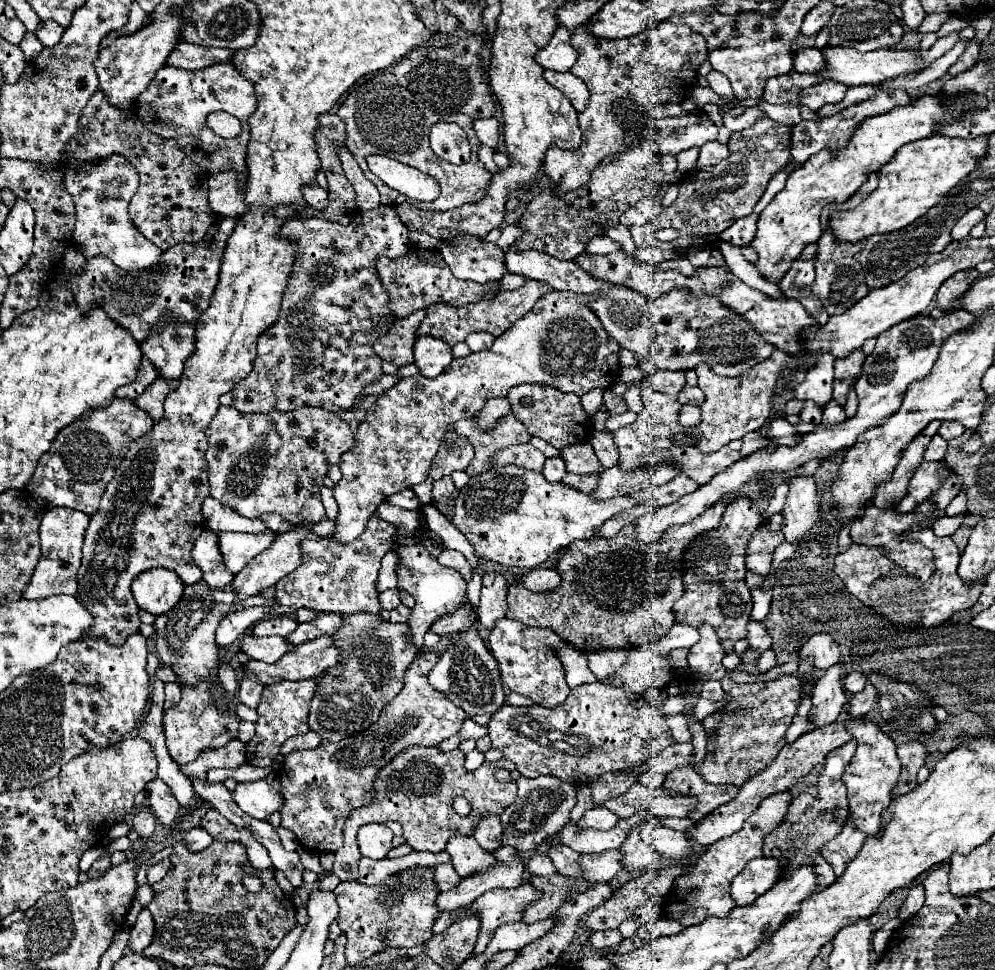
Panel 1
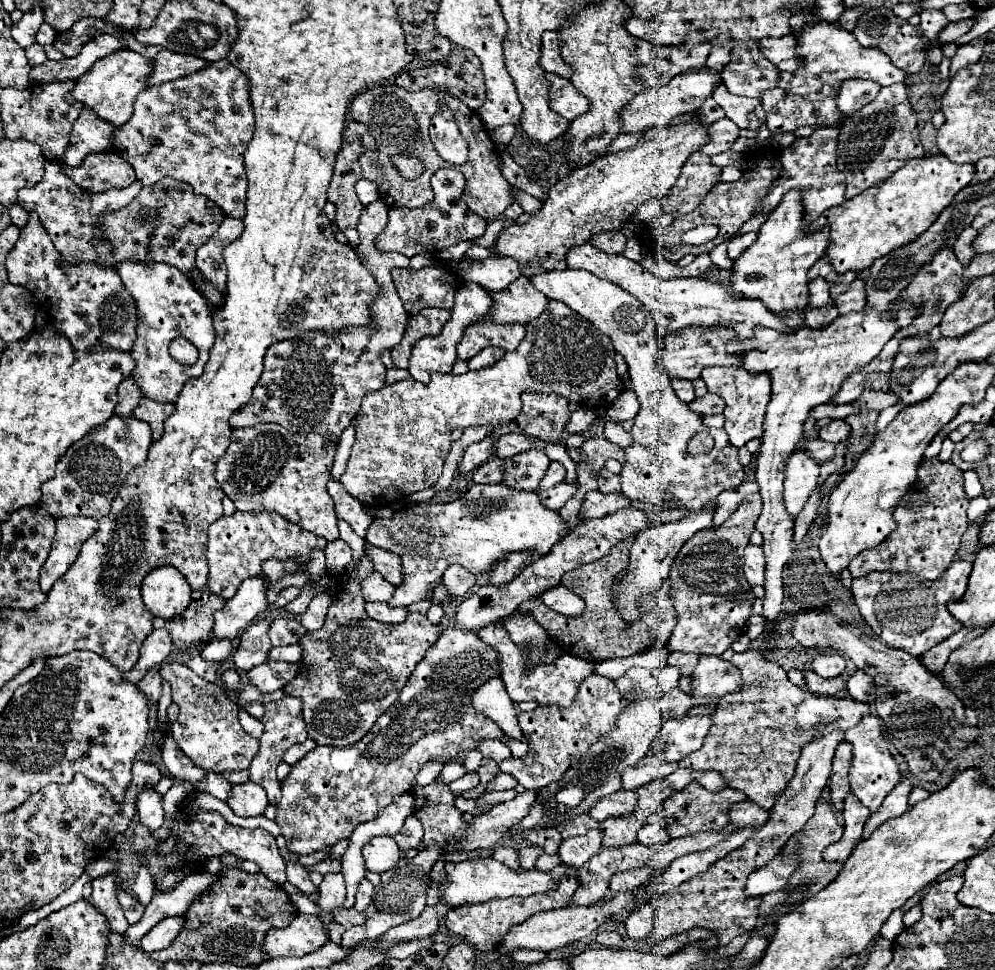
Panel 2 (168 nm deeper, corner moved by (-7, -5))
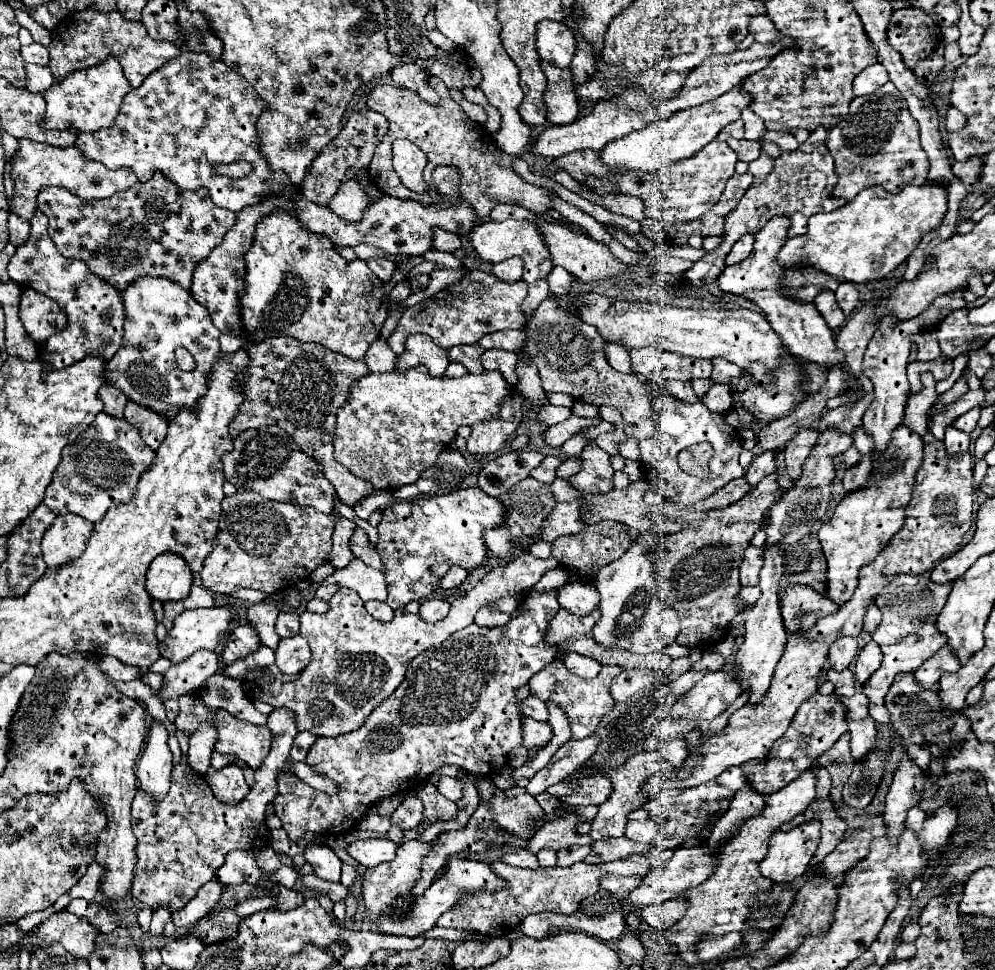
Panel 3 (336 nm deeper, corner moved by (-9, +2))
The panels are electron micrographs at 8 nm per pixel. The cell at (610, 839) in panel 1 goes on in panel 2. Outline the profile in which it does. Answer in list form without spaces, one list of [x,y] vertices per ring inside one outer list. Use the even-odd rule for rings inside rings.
[[[640,813],[640,819],[636,815],[630,815],[630,817],[616,817],[616,819],[602,821],[600,823],[600,829],[604,833],[602,845],[622,847],[622,845],[636,843],[636,833],[646,823],[646,819],[648,819],[648,813]]]

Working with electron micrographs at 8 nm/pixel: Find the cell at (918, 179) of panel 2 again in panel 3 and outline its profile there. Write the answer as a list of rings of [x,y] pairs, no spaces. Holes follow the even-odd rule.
[[[924,184],[924,186],[906,186],[900,194],[888,194],[880,186],[868,188],[860,192],[858,198],[848,202],[846,206],[828,212],[828,214],[814,214],[808,220],[808,232],[796,238],[786,240],[782,250],[778,252],[778,262],[784,268],[800,268],[810,266],[824,274],[830,274],[838,282],[878,282],[886,280],[900,264],[906,262],[910,252],[916,248],[920,238],[940,226],[942,218],[946,214],[946,186],[942,184]]]

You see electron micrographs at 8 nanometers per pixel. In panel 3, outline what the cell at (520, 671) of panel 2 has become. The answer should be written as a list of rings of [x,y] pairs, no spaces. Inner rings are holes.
[[[484,606],[476,612],[474,616],[474,622],[478,626],[488,626],[488,628],[494,628],[494,626],[504,626],[506,622],[510,620],[510,614],[506,612],[500,612],[496,608],[490,608],[490,606]]]

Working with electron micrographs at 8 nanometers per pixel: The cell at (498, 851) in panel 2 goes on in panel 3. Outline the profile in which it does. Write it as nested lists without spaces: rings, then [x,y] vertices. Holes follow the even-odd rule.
[[[512,850],[502,856],[502,862],[510,866],[518,866],[518,868],[538,868],[540,866],[530,850]]]

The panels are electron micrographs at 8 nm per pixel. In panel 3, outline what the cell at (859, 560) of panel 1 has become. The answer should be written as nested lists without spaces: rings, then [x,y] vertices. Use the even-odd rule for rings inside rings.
[[[898,574],[886,580],[888,584],[876,598],[876,606],[882,610],[882,622],[872,634],[872,640],[878,642],[878,646],[884,652],[884,662],[868,678],[868,682],[862,684],[862,692],[870,698],[870,716],[878,724],[888,722],[888,710],[884,706],[884,696],[888,694],[890,684],[894,682],[896,674],[902,672],[914,672],[916,666],[922,666],[940,646],[946,644],[946,636],[938,632],[936,628],[936,618],[946,604],[946,596],[952,588],[952,584],[934,584],[930,582],[928,576],[908,576],[908,574]]]

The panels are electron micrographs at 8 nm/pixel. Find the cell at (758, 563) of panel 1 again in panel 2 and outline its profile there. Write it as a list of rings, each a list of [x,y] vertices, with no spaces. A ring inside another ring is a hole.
[[[746,545],[744,551],[744,575],[750,585],[762,585],[764,581],[764,551],[762,545]]]

